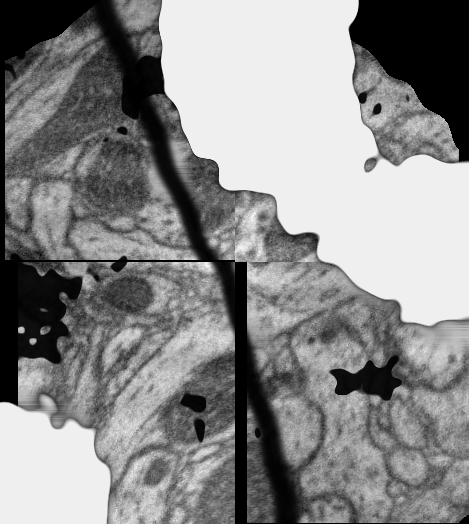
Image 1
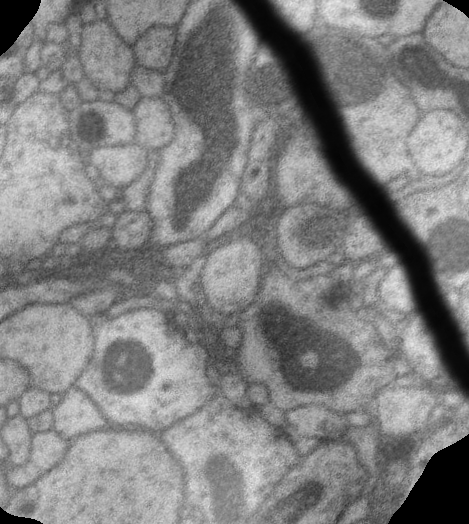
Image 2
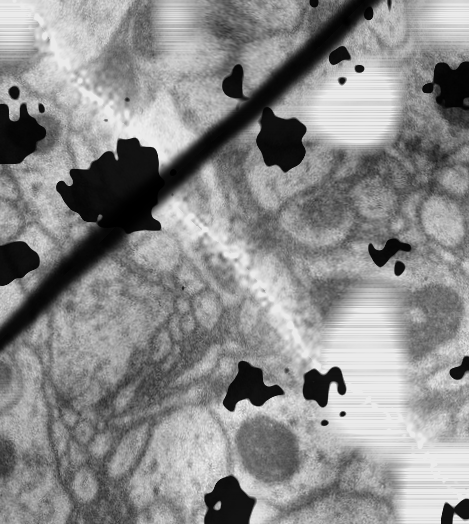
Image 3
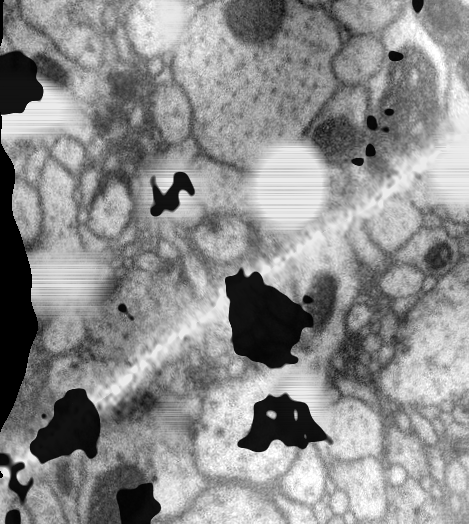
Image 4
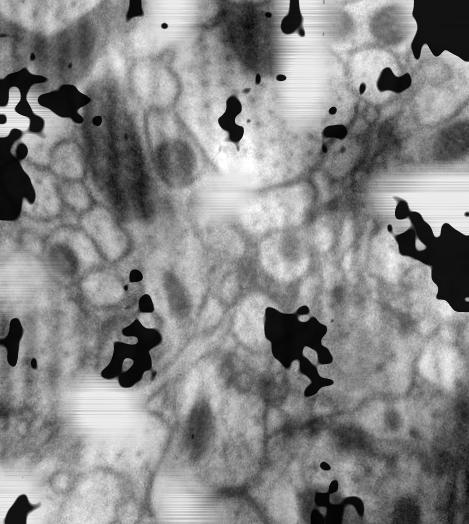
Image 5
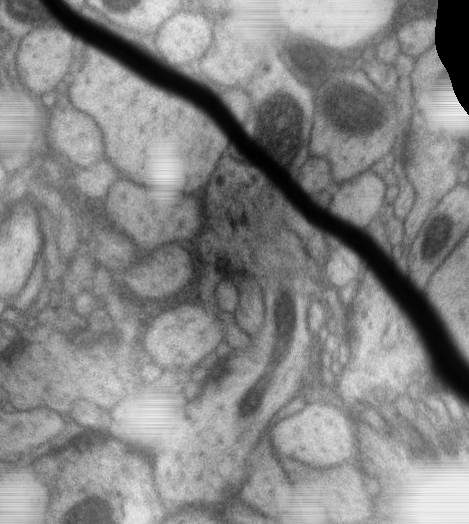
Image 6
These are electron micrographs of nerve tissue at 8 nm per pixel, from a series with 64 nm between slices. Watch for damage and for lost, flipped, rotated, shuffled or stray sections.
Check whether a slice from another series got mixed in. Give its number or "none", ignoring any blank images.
1

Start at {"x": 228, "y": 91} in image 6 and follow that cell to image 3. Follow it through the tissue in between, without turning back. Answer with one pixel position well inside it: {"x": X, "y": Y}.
{"x": 215, "y": 103}

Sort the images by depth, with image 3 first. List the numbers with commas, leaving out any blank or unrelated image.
3, 2, 5, 4, 6

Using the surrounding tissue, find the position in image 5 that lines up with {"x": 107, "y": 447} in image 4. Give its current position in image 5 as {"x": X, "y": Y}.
{"x": 358, "y": 479}

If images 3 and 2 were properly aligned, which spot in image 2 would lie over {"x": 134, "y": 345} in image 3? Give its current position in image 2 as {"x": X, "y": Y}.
{"x": 37, "y": 227}

